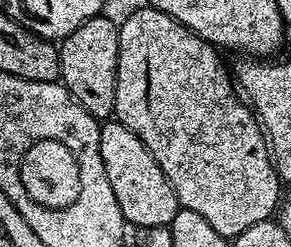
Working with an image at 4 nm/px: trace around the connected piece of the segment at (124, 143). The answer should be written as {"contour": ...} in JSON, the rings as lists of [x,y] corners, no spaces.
{"contour":[[[109,119],[101,126],[99,151],[107,171],[107,183],[111,183],[111,191],[115,191],[115,200],[126,222],[137,229],[169,226],[179,208],[177,196],[167,175],[163,175],[163,167],[155,163],[145,144],[122,121]]]}

